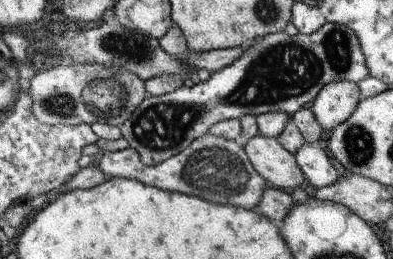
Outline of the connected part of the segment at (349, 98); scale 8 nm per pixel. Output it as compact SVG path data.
M341 80L327 84L313 100L311 110L321 130L333 132L351 117L361 100L358 84Z

